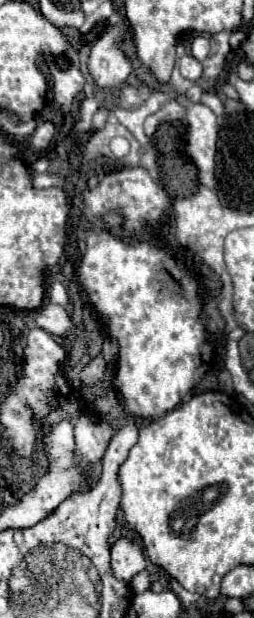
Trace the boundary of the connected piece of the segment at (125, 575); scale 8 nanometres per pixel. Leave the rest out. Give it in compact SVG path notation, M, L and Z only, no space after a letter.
M119 539L111 547L111 571L119 581L129 583L143 569L145 569L145 557L135 543Z

